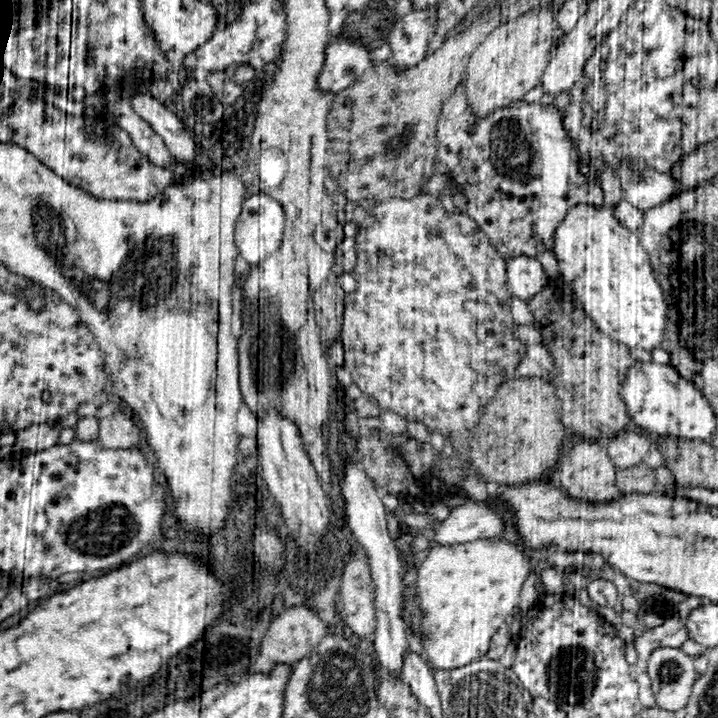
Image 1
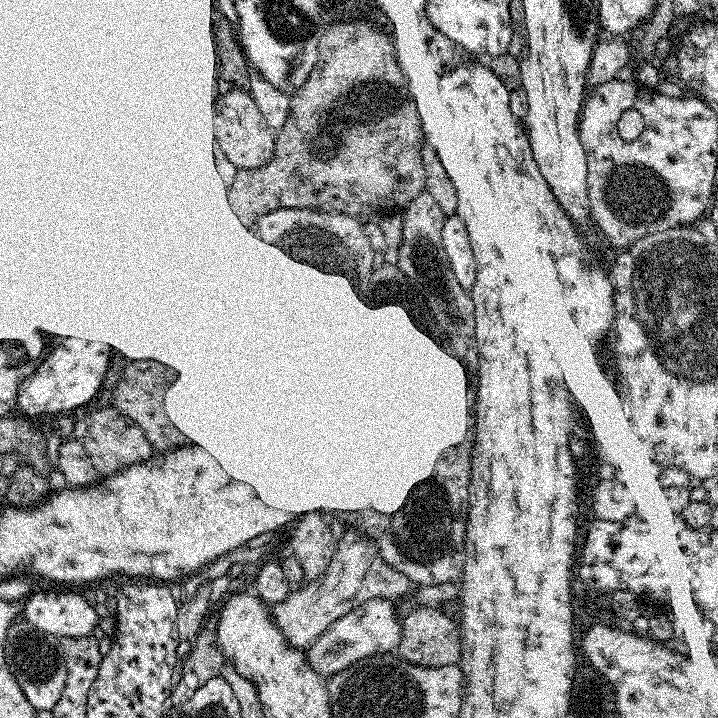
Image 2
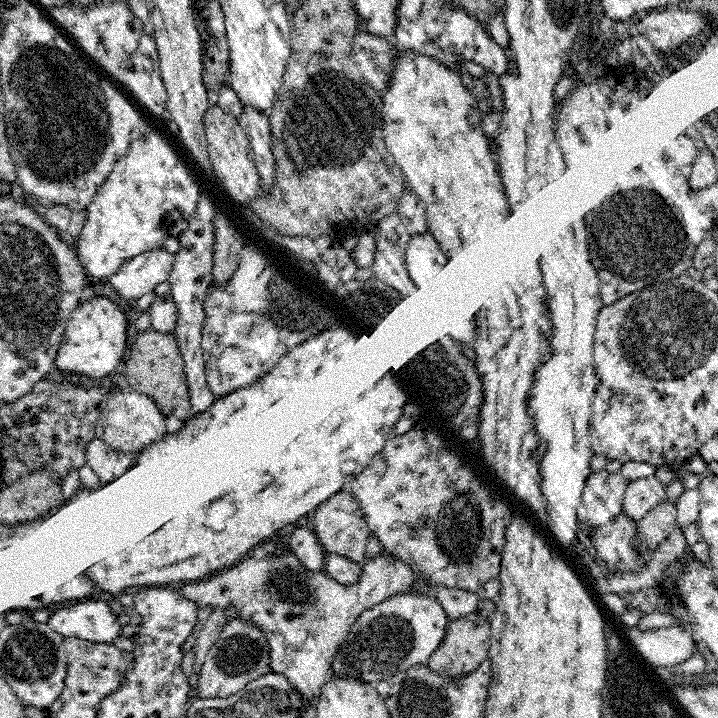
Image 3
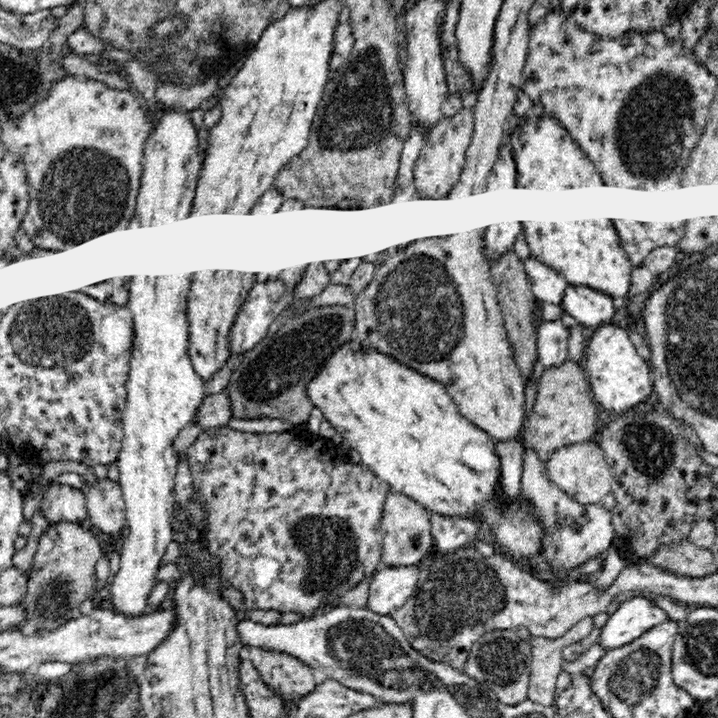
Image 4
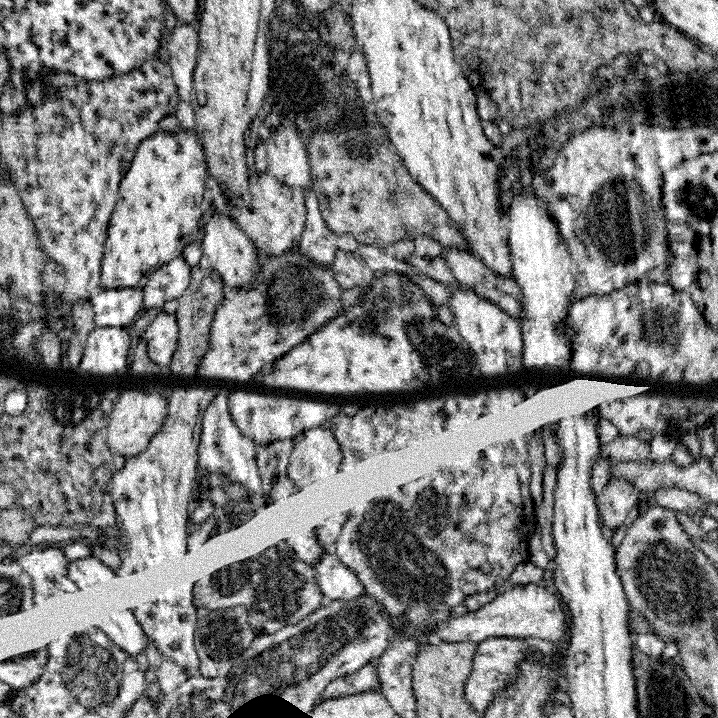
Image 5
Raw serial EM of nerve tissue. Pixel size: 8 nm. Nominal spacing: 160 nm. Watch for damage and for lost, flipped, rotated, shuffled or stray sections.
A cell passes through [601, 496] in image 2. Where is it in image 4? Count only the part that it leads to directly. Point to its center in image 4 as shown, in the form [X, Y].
[106, 507]

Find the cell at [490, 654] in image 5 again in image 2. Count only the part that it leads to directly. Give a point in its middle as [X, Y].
[384, 705]

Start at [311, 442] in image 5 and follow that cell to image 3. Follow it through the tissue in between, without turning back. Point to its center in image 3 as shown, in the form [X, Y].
[338, 523]

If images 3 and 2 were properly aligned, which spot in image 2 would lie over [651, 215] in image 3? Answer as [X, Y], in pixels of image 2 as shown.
[641, 176]

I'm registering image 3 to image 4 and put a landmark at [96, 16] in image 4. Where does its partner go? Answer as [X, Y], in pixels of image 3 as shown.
[601, 22]

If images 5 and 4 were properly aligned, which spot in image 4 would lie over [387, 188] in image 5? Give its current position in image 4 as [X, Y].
[323, 161]

